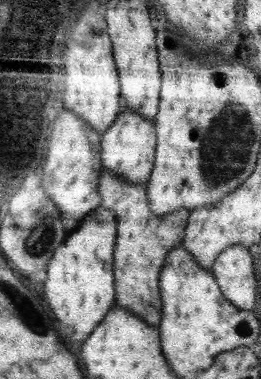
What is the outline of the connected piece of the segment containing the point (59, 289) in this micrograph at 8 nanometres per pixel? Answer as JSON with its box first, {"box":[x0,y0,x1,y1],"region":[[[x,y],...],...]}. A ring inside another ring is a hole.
{"box":[44,205,117,341],"region":[[[99,205],[89,212],[47,262],[44,293],[57,319],[67,327],[65,335],[71,341],[87,339],[115,305],[114,249],[117,220],[113,210]]]}

